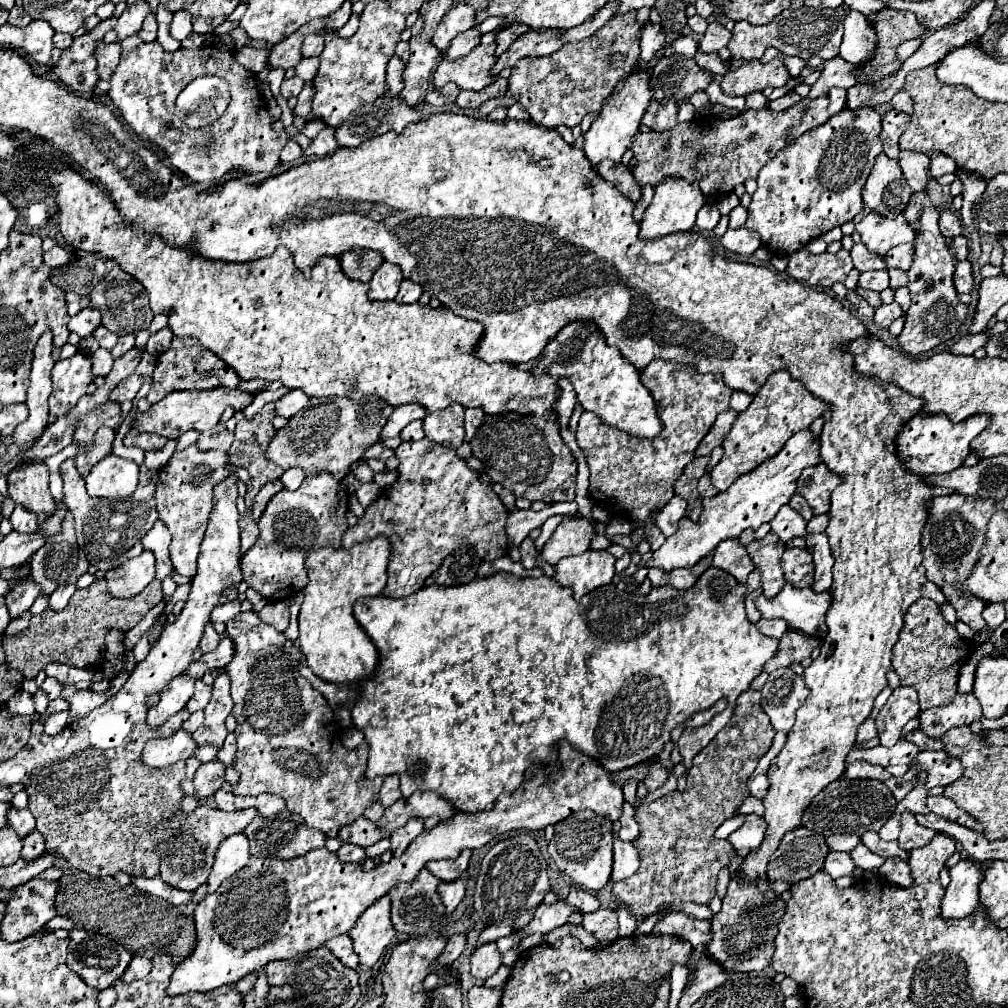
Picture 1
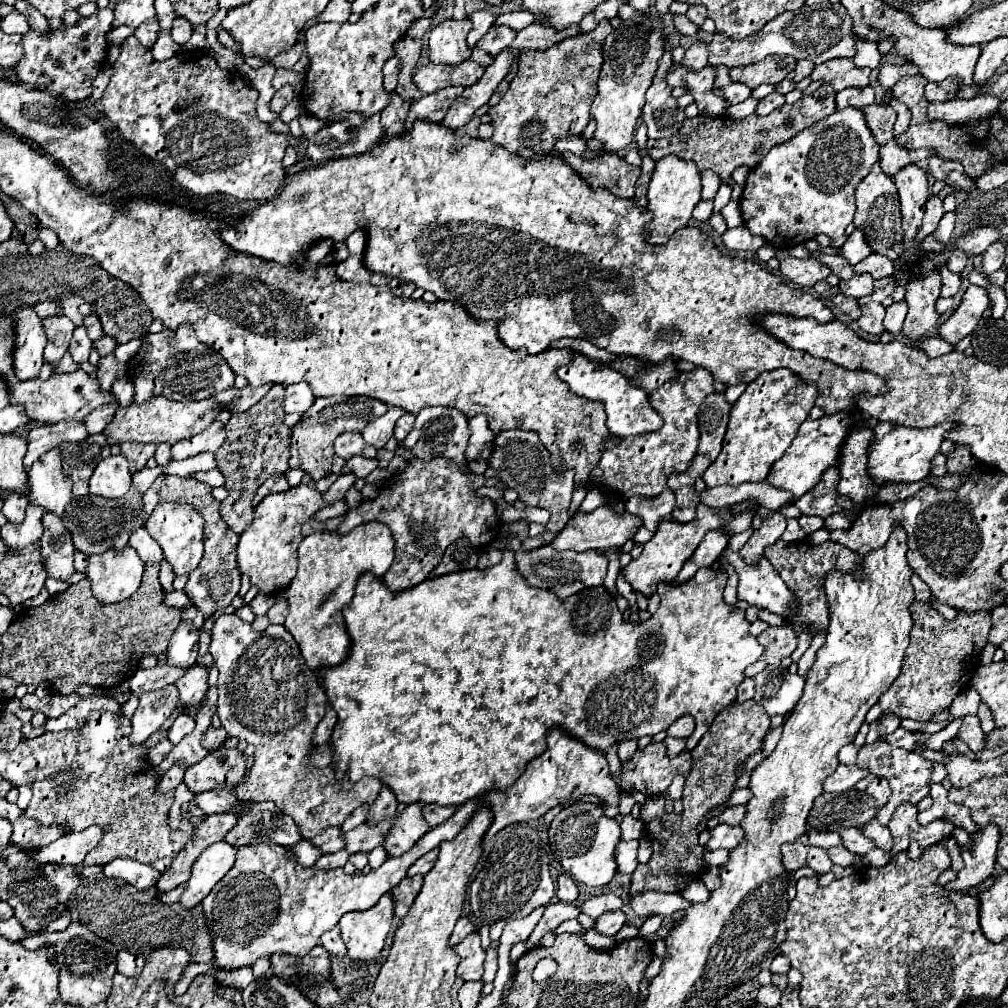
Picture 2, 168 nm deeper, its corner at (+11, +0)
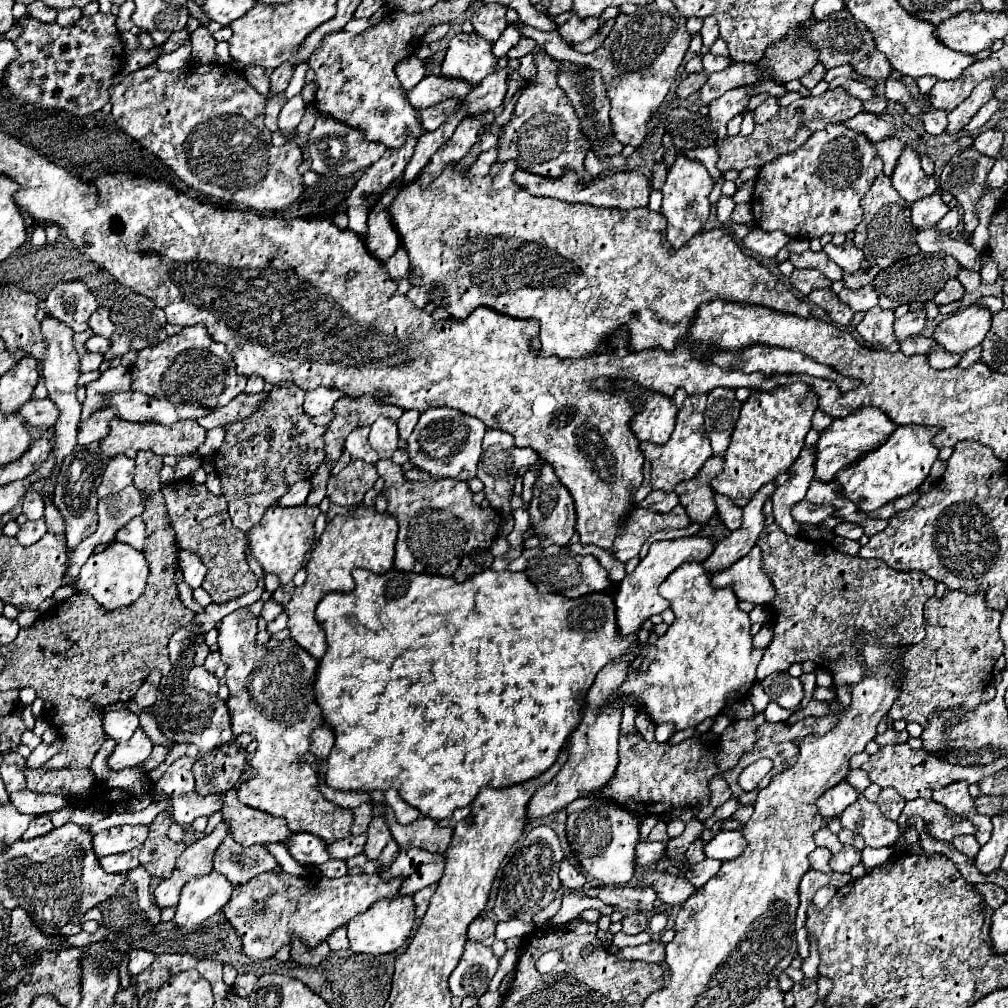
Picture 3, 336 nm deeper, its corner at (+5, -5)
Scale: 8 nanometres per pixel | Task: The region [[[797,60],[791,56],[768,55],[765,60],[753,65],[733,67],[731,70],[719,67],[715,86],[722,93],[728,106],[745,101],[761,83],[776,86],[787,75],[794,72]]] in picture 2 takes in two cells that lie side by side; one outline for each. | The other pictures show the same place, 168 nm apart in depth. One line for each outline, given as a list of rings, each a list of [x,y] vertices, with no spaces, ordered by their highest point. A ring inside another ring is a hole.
[[[768,55],[765,60],[753,63],[753,65],[733,67],[730,70],[730,76],[731,80],[748,85],[751,90],[761,83],[776,86],[787,78],[787,75],[794,72],[797,62],[791,56]]]
[[[719,67],[715,86],[722,93],[722,98],[728,106],[735,105],[745,101],[751,96],[751,88],[743,83],[731,80],[730,70],[725,67]]]

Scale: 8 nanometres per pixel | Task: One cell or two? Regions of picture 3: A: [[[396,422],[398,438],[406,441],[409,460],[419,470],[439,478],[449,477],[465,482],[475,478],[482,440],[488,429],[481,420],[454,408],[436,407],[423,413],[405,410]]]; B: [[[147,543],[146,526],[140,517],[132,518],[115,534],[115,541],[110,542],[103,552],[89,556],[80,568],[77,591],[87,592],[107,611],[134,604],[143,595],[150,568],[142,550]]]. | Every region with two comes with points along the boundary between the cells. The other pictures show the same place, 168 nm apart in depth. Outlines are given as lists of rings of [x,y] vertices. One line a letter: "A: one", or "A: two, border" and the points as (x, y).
A: two, border (420, 413), (414, 427), (406, 440)
B: two, border (115, 540), (128, 543), (141, 551)

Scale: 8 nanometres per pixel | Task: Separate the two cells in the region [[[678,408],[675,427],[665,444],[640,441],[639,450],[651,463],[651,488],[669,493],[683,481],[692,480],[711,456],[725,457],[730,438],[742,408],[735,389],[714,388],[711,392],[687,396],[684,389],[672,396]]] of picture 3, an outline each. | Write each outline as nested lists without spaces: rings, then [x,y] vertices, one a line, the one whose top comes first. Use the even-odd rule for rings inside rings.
[[[714,388],[708,392],[704,411],[704,429],[714,456],[725,457],[730,438],[742,408],[735,389]]]
[[[684,389],[675,391],[672,396],[675,407],[678,408],[675,427],[665,444],[652,444],[640,441],[639,450],[651,463],[651,488],[669,493],[674,492],[675,486],[683,481],[692,480],[707,459],[714,456],[707,431],[704,429],[704,411],[708,393],[687,396]]]

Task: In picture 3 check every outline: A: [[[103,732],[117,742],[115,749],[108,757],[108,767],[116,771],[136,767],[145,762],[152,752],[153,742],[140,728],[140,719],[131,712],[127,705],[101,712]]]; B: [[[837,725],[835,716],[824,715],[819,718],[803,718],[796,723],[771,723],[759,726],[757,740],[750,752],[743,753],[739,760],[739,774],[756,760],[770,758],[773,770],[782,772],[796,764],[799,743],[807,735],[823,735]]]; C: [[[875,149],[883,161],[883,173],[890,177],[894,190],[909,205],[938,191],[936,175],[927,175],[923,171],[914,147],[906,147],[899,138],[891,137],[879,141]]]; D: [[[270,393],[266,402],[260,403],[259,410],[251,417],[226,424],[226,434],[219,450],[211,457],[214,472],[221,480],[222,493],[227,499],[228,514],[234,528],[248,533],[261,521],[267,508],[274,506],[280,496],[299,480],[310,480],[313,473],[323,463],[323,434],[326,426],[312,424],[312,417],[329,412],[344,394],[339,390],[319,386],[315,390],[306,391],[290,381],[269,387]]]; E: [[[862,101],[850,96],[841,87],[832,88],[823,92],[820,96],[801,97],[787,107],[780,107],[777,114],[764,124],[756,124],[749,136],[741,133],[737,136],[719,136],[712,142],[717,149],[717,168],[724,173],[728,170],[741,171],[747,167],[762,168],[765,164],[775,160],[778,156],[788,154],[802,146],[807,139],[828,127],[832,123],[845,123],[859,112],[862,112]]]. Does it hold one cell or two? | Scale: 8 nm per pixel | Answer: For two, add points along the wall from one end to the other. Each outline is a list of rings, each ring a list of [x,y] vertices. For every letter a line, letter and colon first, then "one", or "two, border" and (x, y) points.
A: two, border (139, 728), (126, 740), (120, 740), (117, 743)
B: one
C: two, border (905, 146), (896, 161), (890, 177)
D: two, border (306, 391), (302, 401), (302, 409), (311, 417)
E: one

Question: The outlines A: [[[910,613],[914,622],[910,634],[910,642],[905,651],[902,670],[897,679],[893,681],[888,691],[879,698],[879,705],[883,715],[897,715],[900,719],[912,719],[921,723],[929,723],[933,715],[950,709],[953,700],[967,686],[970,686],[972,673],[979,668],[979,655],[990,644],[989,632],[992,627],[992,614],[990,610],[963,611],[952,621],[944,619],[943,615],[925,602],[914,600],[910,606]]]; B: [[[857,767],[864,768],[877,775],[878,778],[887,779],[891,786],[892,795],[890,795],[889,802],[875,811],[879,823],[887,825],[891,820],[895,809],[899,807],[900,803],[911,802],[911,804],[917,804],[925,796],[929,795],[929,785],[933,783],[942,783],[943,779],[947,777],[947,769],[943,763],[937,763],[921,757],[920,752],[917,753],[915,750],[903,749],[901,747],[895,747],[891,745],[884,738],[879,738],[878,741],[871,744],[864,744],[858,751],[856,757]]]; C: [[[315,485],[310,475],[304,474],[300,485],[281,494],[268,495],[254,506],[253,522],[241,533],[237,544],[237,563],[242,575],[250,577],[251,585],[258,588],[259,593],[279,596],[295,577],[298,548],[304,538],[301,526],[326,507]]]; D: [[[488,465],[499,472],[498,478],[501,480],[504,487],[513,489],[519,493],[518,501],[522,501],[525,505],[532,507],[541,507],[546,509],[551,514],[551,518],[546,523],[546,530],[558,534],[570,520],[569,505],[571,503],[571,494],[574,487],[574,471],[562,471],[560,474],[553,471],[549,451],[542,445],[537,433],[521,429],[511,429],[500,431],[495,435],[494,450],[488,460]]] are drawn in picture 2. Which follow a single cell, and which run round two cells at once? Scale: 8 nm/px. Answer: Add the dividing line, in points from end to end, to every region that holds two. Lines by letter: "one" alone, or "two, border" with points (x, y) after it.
A: one
B: one
C: one
D: one

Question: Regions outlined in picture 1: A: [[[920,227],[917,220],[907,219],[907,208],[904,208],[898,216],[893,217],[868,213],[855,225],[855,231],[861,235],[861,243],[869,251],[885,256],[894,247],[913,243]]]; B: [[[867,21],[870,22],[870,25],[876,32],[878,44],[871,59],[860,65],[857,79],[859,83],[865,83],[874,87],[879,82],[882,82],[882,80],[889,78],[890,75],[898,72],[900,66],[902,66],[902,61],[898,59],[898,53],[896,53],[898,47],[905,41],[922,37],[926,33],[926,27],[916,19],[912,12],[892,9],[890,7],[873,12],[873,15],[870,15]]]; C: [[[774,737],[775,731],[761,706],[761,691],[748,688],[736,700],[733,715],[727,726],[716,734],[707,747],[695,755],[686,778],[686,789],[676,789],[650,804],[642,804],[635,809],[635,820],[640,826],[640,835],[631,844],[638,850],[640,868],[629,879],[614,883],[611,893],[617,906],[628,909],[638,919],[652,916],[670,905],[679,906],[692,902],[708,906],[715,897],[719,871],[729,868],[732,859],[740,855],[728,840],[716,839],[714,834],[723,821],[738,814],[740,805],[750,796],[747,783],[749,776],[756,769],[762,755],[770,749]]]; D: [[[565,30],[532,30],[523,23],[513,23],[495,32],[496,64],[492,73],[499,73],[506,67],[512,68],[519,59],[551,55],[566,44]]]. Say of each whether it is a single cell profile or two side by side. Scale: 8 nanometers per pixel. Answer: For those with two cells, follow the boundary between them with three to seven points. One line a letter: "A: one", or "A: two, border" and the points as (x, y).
A: one
B: one
C: one
D: two, border (529, 29), (521, 33), (499, 57)

